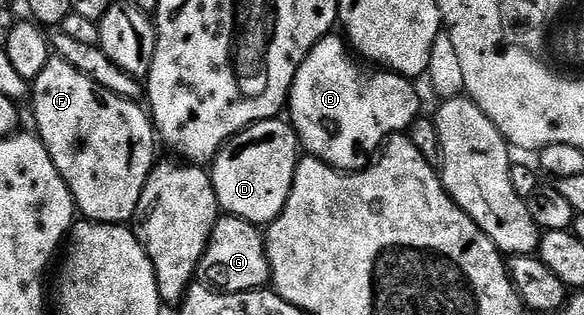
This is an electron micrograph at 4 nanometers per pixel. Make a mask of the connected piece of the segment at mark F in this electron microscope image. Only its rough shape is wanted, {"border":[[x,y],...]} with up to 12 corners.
{"border":[[49,59],[35,131],[79,215],[127,225],[158,160],[137,101]]}

